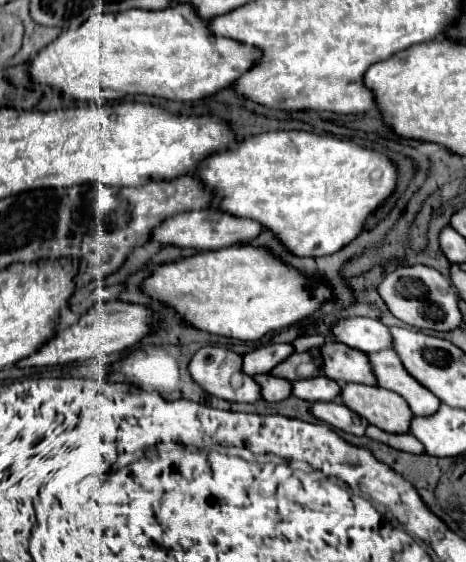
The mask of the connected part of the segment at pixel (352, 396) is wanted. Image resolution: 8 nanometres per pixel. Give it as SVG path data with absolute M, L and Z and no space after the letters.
M344 384L342 398L350 410L384 432L410 432L410 418L414 418L414 414L402 396L382 386Z

